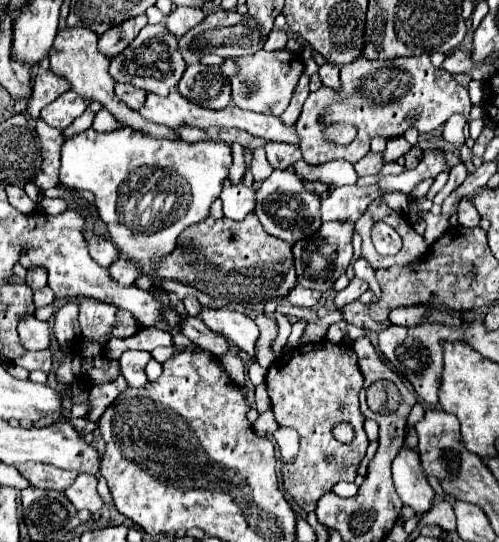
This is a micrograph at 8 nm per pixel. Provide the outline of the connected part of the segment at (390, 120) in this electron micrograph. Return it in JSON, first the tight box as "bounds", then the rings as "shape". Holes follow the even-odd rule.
{"bounds":[294,55,472,165],"shape":[[[428,55],[400,57],[392,61],[370,61],[360,57],[352,65],[340,67],[340,81],[342,87],[338,91],[320,87],[310,93],[302,115],[294,125],[306,163],[316,165],[332,159],[356,163],[370,151],[370,141],[374,137],[394,139],[404,135],[410,127],[416,127],[420,133],[428,133],[442,127],[450,115],[468,115],[472,109],[468,91],[454,81],[452,73],[446,69],[436,69]],[[334,121],[350,123],[358,129],[358,135],[350,145],[336,145],[324,137],[326,127]]]}

